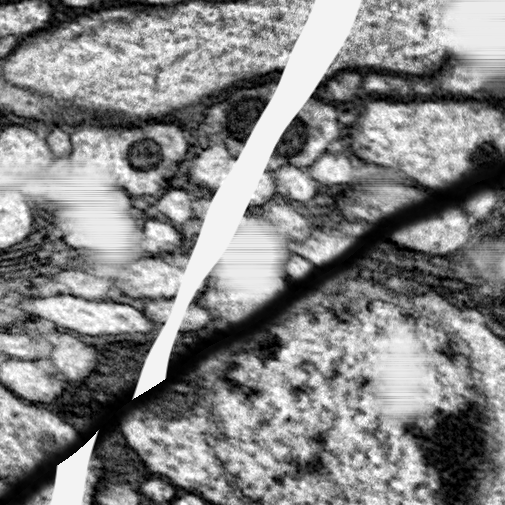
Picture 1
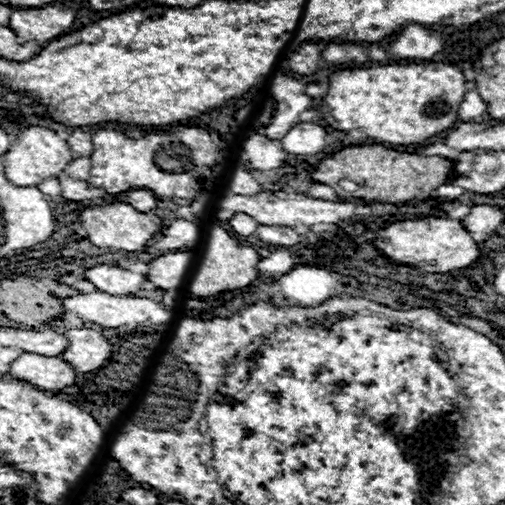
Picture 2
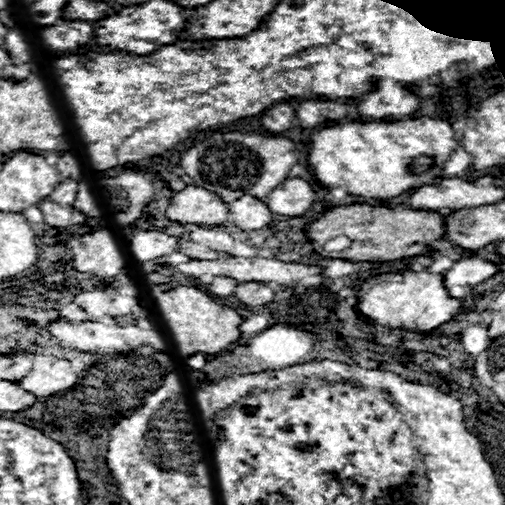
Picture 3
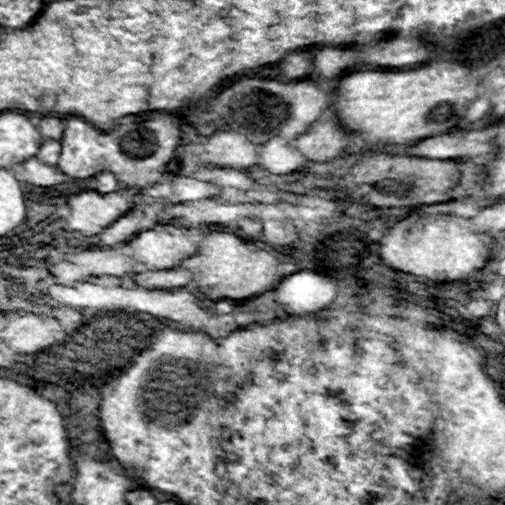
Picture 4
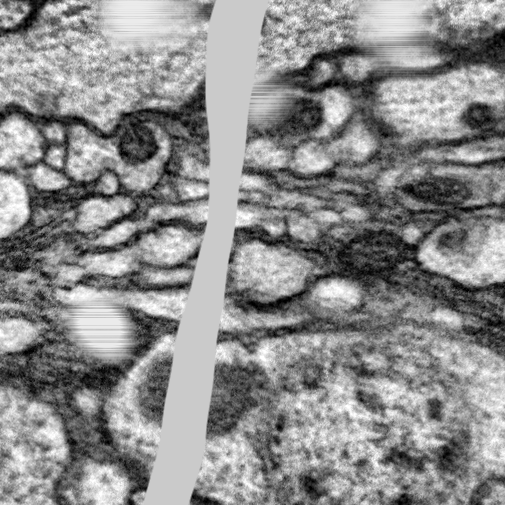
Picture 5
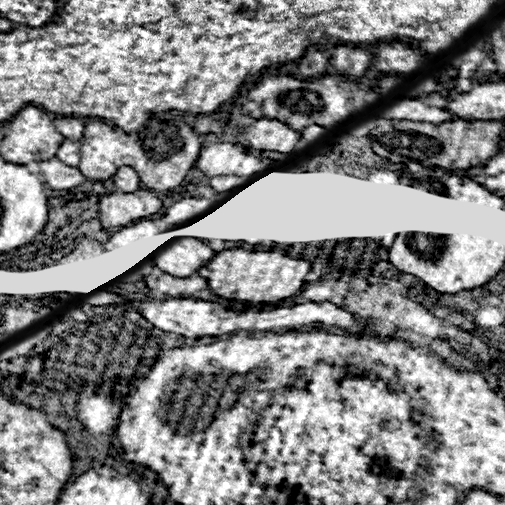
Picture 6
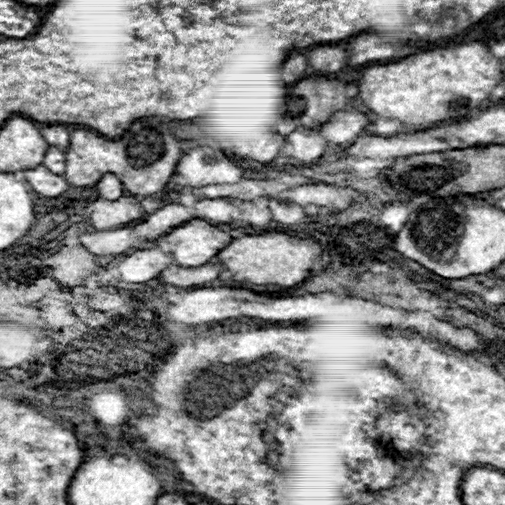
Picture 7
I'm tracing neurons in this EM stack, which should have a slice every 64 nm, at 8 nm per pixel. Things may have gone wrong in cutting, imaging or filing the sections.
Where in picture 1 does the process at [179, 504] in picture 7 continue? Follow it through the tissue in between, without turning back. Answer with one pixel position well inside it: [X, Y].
[156, 491]

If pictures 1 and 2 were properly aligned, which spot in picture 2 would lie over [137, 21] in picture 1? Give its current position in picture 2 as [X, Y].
[155, 22]

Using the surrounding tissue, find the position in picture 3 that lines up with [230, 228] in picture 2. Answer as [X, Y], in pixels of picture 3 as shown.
[210, 292]

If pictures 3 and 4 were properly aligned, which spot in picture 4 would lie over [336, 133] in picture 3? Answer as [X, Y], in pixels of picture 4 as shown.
[356, 81]

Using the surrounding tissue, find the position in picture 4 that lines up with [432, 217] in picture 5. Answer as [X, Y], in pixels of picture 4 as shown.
[395, 212]

